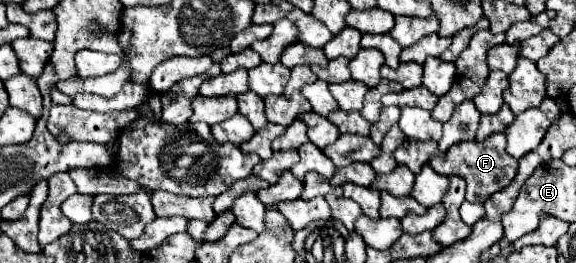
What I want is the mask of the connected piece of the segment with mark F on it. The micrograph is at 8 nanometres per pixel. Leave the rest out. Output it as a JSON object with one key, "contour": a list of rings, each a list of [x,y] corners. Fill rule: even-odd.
{"contour":[[[492,134],[484,142],[476,142],[476,140],[458,142],[454,146],[450,146],[450,150],[444,156],[432,156],[428,164],[438,174],[462,172],[458,176],[462,176],[466,182],[465,199],[472,203],[484,203],[488,196],[502,190],[504,186],[508,186],[514,180],[516,170],[518,170],[518,160],[506,152],[506,136],[504,134]]]}

